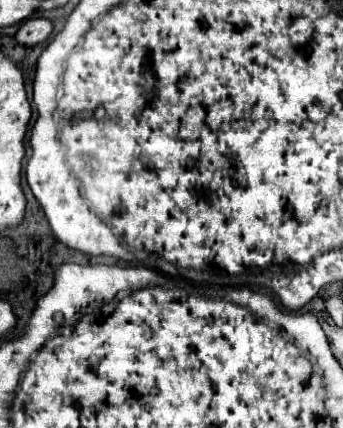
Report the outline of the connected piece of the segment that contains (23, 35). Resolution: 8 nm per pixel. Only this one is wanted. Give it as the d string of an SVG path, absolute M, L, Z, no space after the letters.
M30 18L16 32L16 40L20 44L26 44L26 46L38 44L38 42L44 42L50 36L52 28L54 26L52 26L52 22L48 18Z

